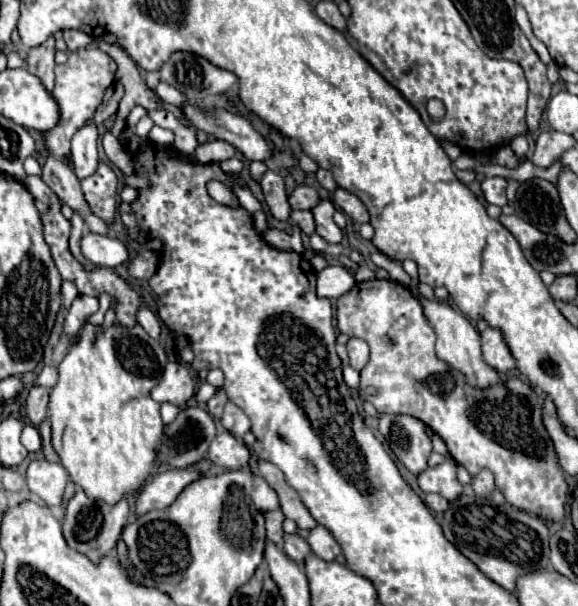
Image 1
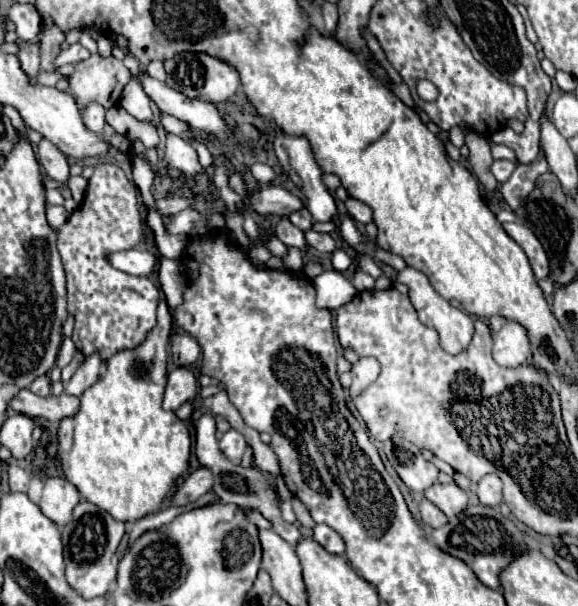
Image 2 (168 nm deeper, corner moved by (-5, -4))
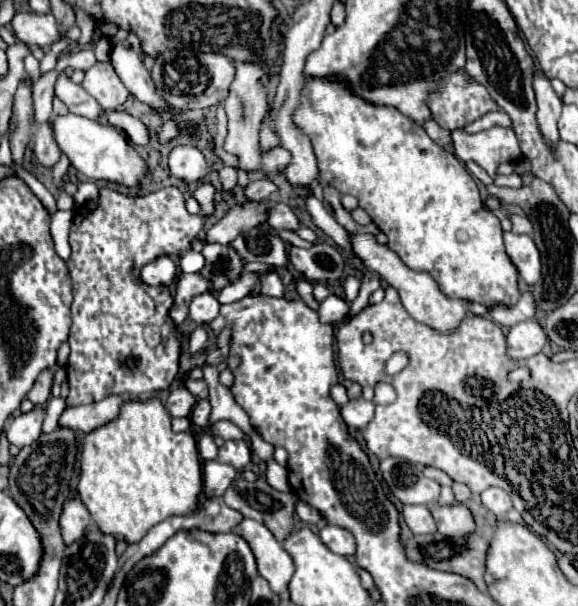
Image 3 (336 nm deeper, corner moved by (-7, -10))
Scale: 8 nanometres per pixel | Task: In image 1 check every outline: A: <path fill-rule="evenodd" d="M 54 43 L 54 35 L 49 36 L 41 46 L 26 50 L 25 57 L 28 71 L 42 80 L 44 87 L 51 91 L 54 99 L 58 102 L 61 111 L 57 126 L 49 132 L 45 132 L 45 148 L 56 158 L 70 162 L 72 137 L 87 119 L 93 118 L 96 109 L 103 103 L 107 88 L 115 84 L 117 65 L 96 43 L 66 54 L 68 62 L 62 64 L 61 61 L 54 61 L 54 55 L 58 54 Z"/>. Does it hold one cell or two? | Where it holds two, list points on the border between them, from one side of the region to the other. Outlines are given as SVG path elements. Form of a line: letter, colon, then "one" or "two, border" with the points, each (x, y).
A: two, border (58, 62), (54, 66), (54, 84), (51, 91)

